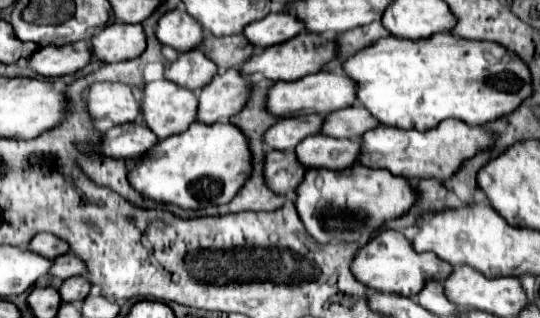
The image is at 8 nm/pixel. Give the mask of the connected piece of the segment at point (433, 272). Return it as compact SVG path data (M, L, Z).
M384 230L356 254L352 262L352 270L354 276L372 290L386 292L386 294L402 294L406 298L412 298L418 294L418 290L422 290L426 282L446 280L454 268L452 264L442 262L436 254L412 250L410 240L404 234L396 230Z

